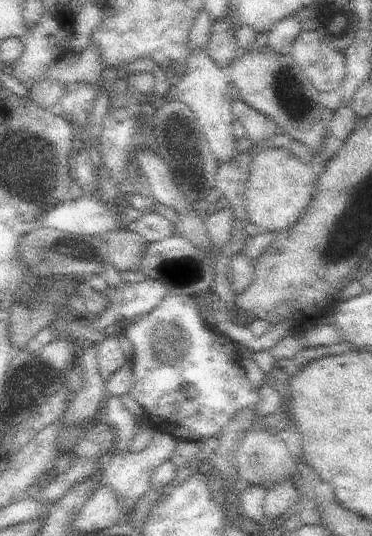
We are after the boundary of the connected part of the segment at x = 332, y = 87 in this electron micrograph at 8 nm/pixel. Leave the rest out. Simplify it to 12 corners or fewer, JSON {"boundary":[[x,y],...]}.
{"boundary":[[313,28],[291,50],[317,92],[345,80],[345,56]]}

